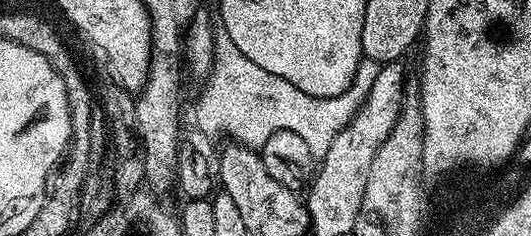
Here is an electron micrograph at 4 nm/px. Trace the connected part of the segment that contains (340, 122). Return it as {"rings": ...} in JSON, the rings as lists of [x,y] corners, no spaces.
{"rings":[[[219,30],[215,34],[214,38],[214,49],[213,49],[213,64],[210,67],[210,72],[206,76],[203,82],[203,89],[198,97],[198,101],[196,103],[196,107],[194,109],[194,119],[196,121],[197,127],[204,133],[208,135],[228,135],[226,136],[229,140],[232,140],[235,143],[241,144],[243,147],[246,147],[250,150],[261,150],[264,144],[267,143],[268,137],[272,137],[273,133],[276,132],[292,132],[298,134],[302,140],[304,140],[305,144],[308,146],[308,151],[313,155],[316,161],[321,161],[324,156],[328,153],[328,148],[332,145],[332,140],[336,137],[336,134],[343,131],[343,129],[350,123],[352,117],[357,113],[359,108],[362,107],[362,103],[367,99],[367,95],[370,89],[372,89],[372,85],[375,84],[376,76],[379,72],[381,64],[378,64],[371,59],[363,58],[361,62],[357,65],[357,71],[355,71],[353,75],[353,81],[348,89],[344,91],[344,93],[336,94],[334,97],[328,98],[318,98],[312,97],[311,94],[304,93],[302,89],[297,89],[296,85],[292,85],[290,81],[284,80],[282,77],[278,77],[274,73],[269,73],[266,69],[260,69],[259,65],[253,64],[248,57],[245,57],[244,53],[240,51],[232,42],[232,37],[228,35],[226,31]]]}

